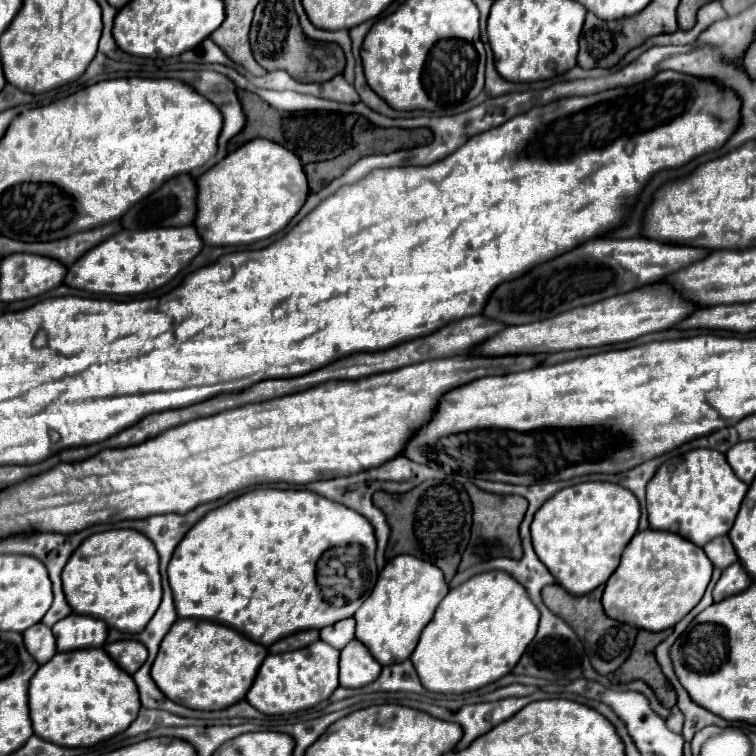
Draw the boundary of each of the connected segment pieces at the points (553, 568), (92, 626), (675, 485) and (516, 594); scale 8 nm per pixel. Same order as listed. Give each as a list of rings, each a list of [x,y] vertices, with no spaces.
[[[588,481],[560,489],[534,515],[532,545],[556,583],[572,595],[586,595],[606,583],[620,563],[622,549],[638,531],[640,503],[630,489]]]
[[[72,613],[52,627],[58,651],[74,651],[88,647],[102,647],[106,643],[108,627],[104,621]]]
[[[692,449],[676,467],[660,465],[648,483],[648,519],[652,529],[680,533],[694,545],[706,545],[714,537],[728,535],[734,525],[748,485],[736,477],[726,455],[714,449]]]
[[[488,571],[474,575],[466,583],[458,585],[456,589],[450,589],[450,593],[440,601],[432,621],[424,627],[420,643],[416,645],[410,661],[414,663],[414,669],[422,681],[422,685],[432,693],[466,693],[480,689],[492,681],[498,681],[500,677],[508,675],[526,647],[530,645],[532,637],[538,629],[540,613],[530,601],[526,589],[516,583],[508,573],[504,571]]]

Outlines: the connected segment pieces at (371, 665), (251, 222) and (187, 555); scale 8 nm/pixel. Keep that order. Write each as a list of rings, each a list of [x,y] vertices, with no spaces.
[[[352,639],[340,651],[340,685],[342,687],[364,687],[380,675],[382,665],[370,655],[370,651],[358,641]]]
[[[252,139],[246,145],[232,151],[230,155],[226,155],[220,163],[210,167],[204,175],[196,179],[196,189],[198,211],[194,227],[196,231],[200,231],[200,237],[204,237],[204,243],[210,247],[250,245],[276,235],[290,223],[290,219],[300,211],[308,197],[308,183],[300,159],[292,151],[268,139]]]
[[[256,489],[256,491],[250,491],[250,493],[246,493],[246,495],[238,497],[238,499],[232,499],[230,503],[210,511],[206,517],[202,517],[186,533],[184,541],[180,541],[180,545],[176,547],[176,553],[170,559],[168,581],[170,581],[172,593],[174,593],[174,605],[176,605],[178,617],[194,617],[194,619],[216,621],[216,623],[222,623],[222,625],[228,625],[228,627],[236,629],[238,633],[246,635],[252,641],[260,641],[260,645],[264,645],[264,647],[270,647],[278,639],[284,639],[284,637],[288,637],[292,633],[298,633],[298,631],[304,631],[304,629],[324,629],[328,625],[334,625],[336,621],[352,617],[356,613],[356,609],[362,605],[362,601],[366,601],[366,597],[370,595],[370,591],[376,585],[378,567],[376,567],[374,555],[376,555],[374,529],[366,521],[366,517],[362,517],[354,509],[348,509],[346,505],[330,501],[330,499],[326,499],[326,497],[318,495],[318,493],[312,493],[312,491]]]

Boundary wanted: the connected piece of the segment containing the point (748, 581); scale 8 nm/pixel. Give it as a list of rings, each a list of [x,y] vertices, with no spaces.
[[[734,563],[722,571],[722,577],[714,587],[714,601],[722,601],[730,595],[742,593],[750,585],[752,585],[752,577],[744,571],[744,567],[740,563]]]

